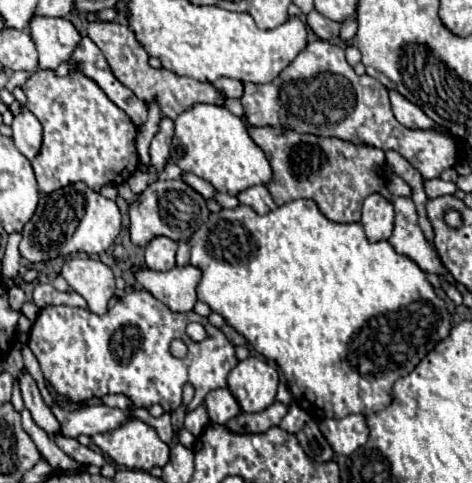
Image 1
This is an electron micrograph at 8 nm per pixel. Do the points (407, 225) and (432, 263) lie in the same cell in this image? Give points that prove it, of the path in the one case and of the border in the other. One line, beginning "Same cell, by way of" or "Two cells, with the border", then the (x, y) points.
Same cell, by way of (417, 244)

